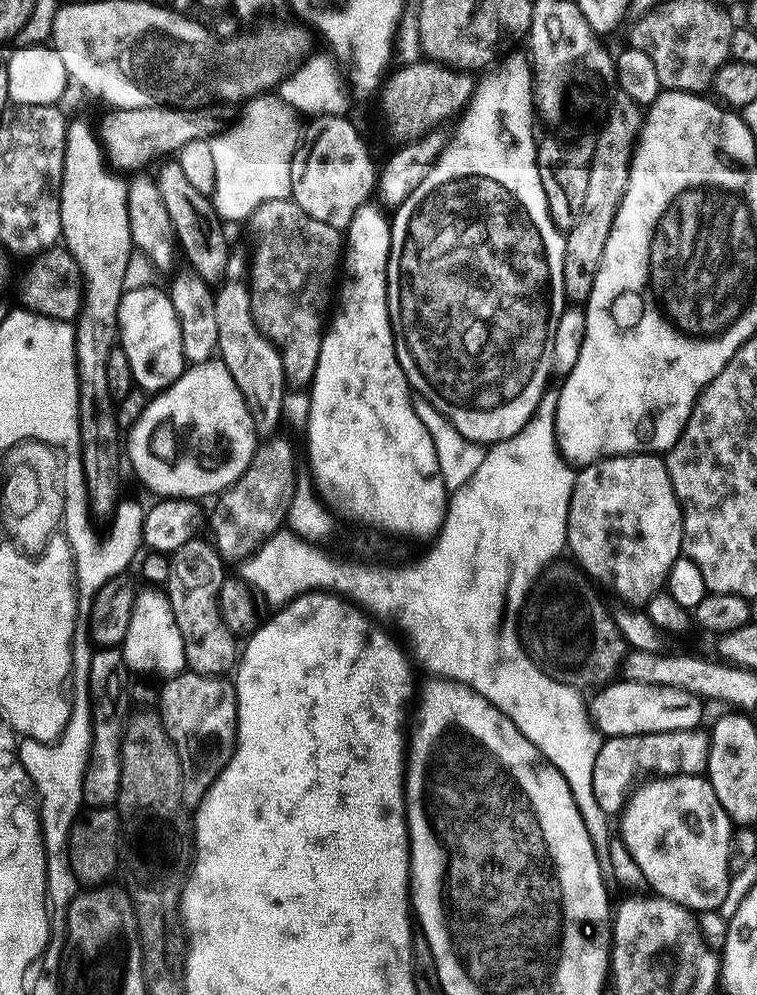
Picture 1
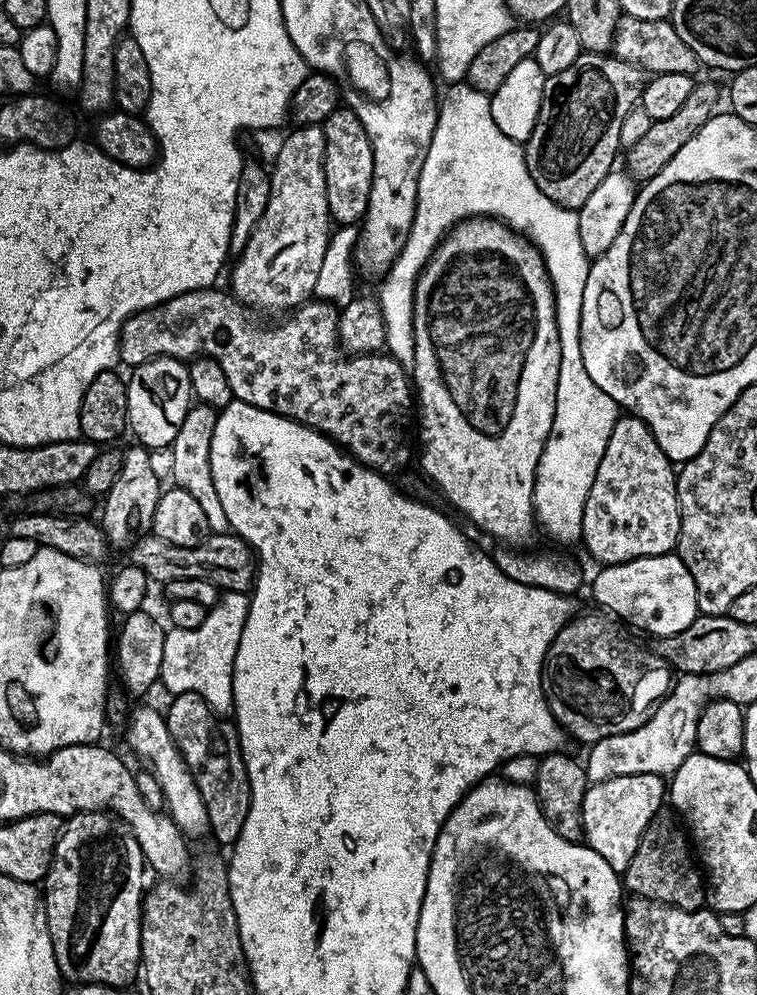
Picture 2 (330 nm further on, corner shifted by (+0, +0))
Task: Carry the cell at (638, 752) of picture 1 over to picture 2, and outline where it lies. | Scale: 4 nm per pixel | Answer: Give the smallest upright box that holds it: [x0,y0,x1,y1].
[580,774,666,874]

